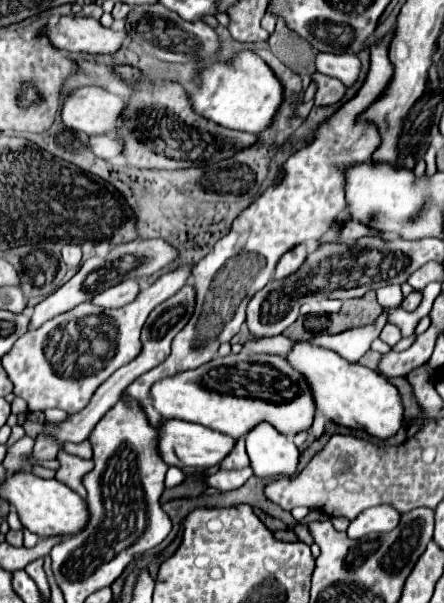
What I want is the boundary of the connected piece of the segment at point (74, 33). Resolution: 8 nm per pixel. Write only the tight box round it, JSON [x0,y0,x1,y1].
[44,16,128,54]

